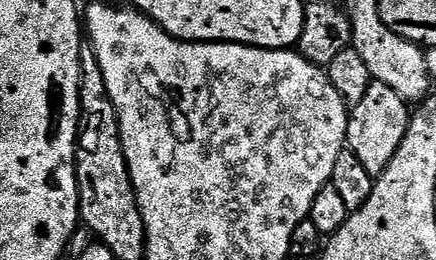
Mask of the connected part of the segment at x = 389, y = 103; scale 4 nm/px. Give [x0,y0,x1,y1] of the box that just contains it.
[346,81,412,175]

